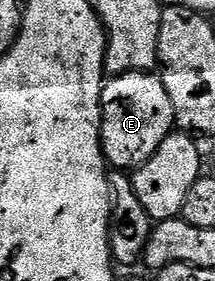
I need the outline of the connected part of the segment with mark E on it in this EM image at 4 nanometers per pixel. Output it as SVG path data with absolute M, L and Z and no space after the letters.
M130 71L124 75L108 78L103 84L103 157L115 169L134 169L140 167L157 147L165 141L167 135L172 134L175 127L175 110L173 101L169 101L169 93L165 89L162 78L158 74L146 71Z

